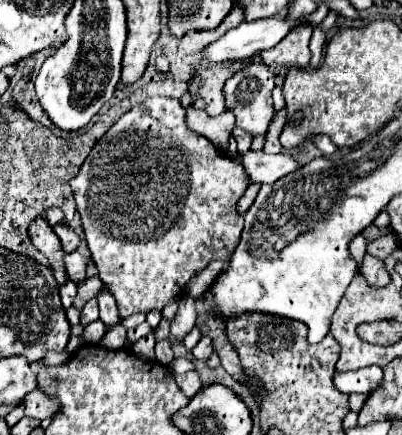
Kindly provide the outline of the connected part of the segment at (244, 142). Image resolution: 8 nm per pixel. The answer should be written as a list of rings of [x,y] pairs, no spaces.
[[[232,131],[236,143],[238,143],[238,151],[240,153],[246,153],[250,151],[250,143],[252,143],[252,135],[248,135],[246,131]]]

